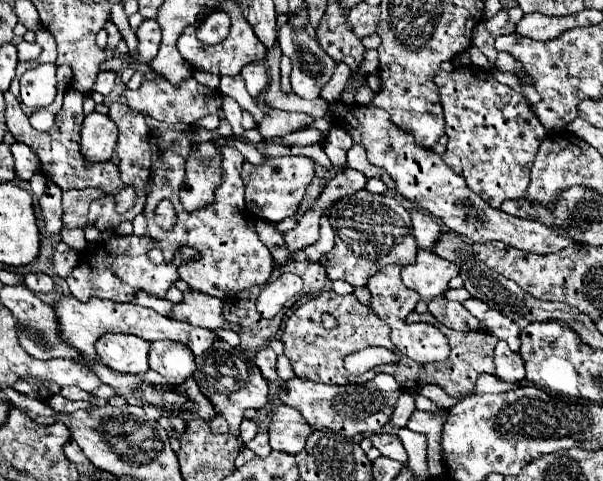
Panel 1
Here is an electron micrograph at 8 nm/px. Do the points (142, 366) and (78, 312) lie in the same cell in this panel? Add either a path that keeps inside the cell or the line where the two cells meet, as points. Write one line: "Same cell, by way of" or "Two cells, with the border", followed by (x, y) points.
Two cells, with the border (96, 360), (95, 345), (103, 335), (109, 333), (136, 335), (137, 337), (140, 337), (141, 339), (150, 342)

